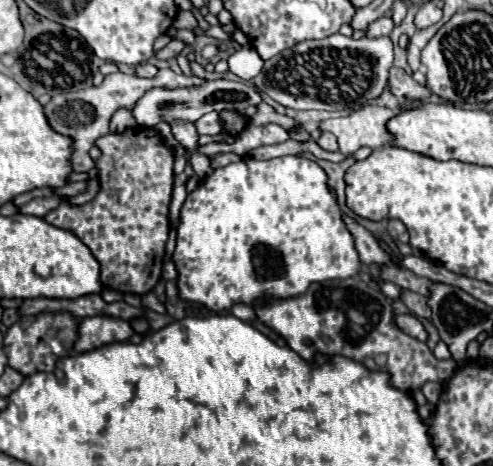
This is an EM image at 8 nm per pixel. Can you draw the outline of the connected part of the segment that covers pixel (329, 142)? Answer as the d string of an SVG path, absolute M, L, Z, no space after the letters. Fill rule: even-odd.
M322 132L316 142L318 142L318 146L320 146L322 150L328 150L328 152L336 152L336 150L338 150L336 138L334 138L330 132Z

